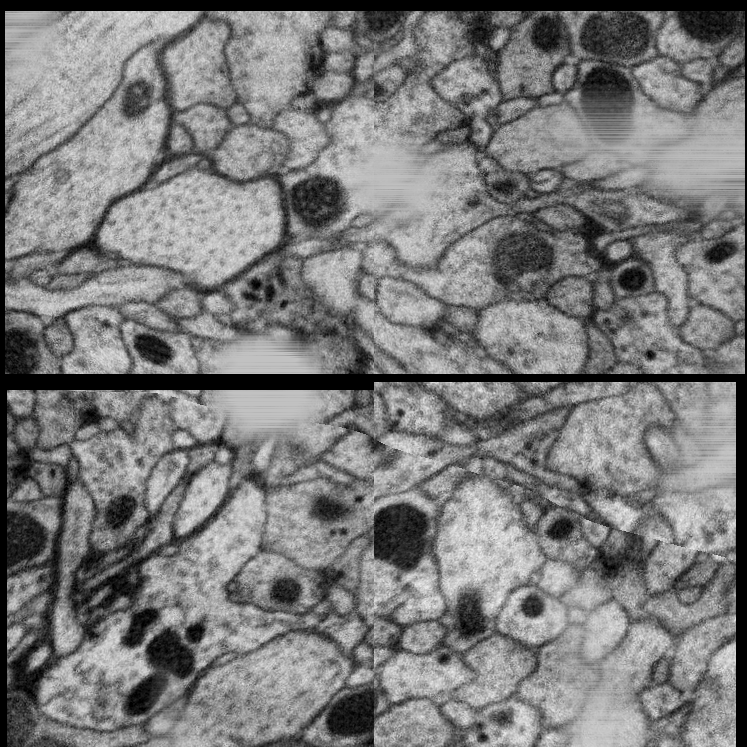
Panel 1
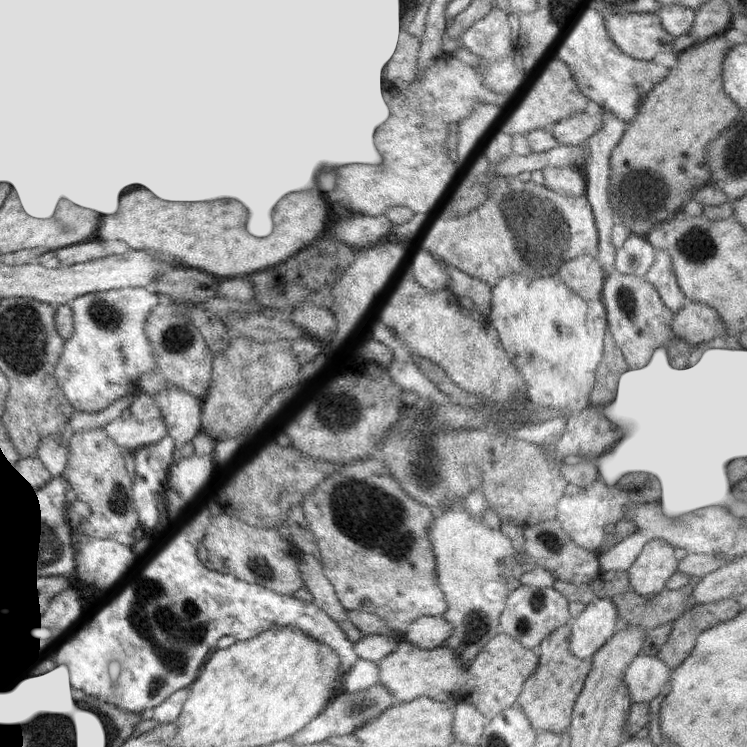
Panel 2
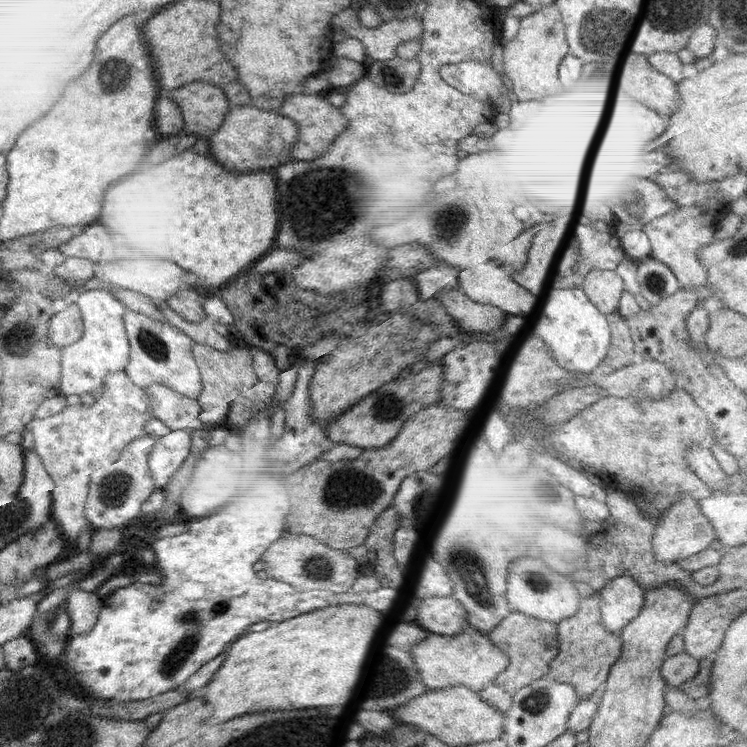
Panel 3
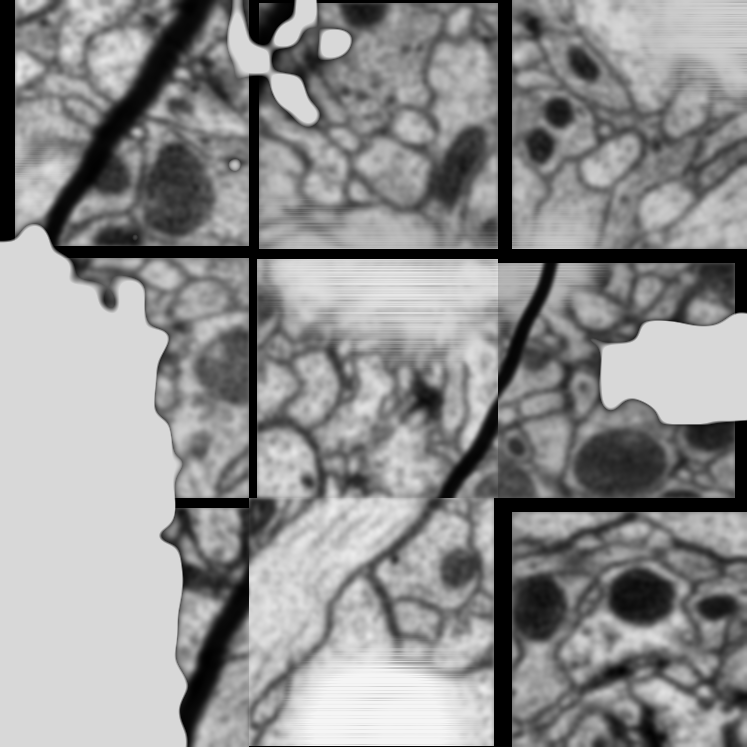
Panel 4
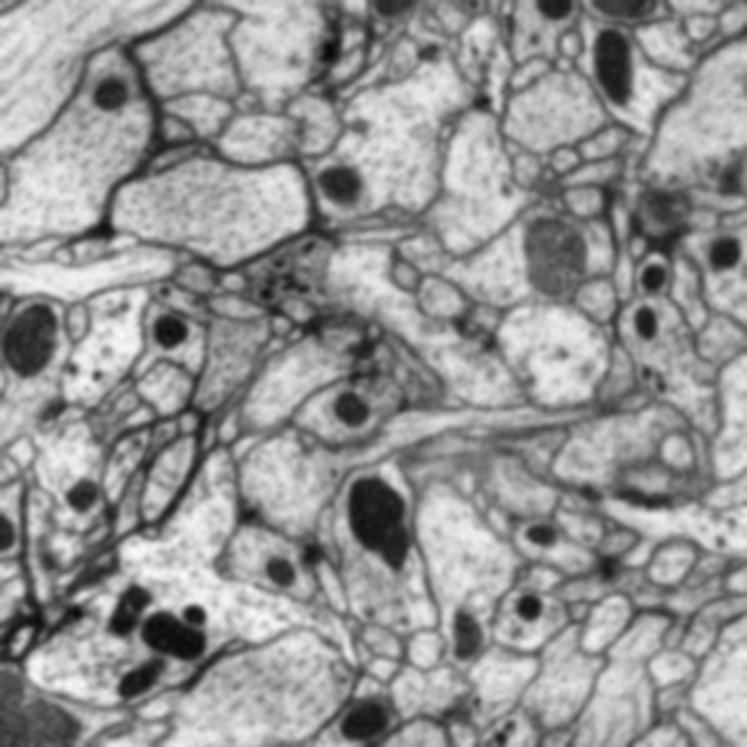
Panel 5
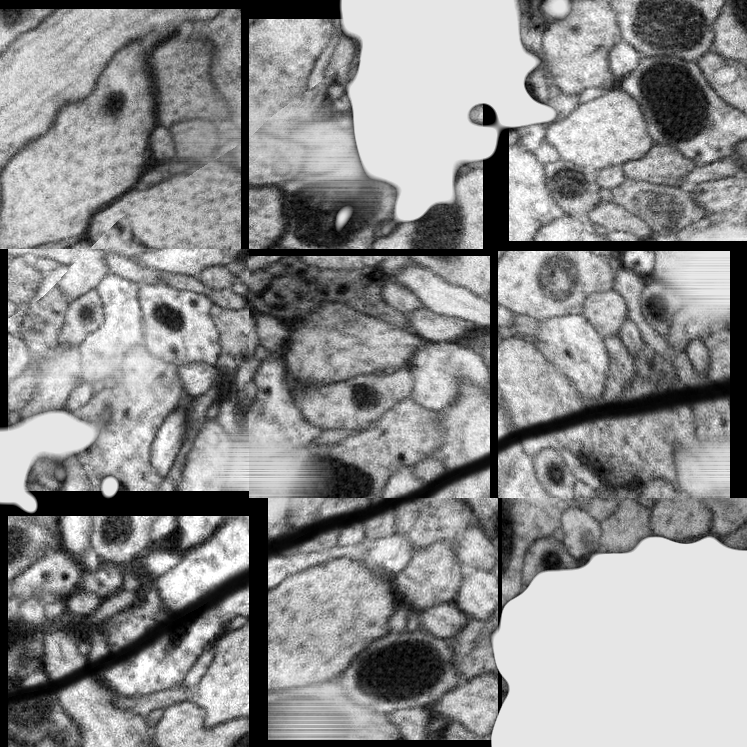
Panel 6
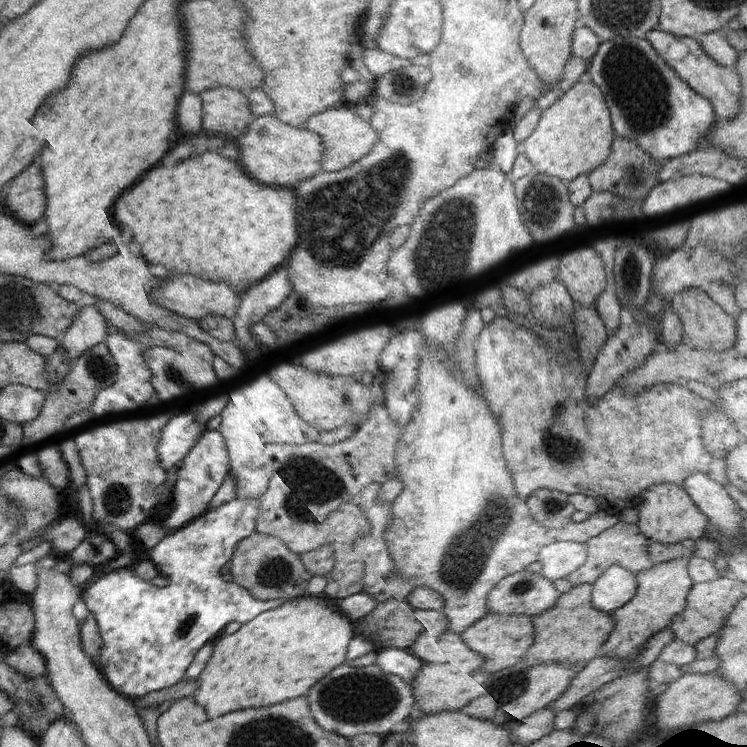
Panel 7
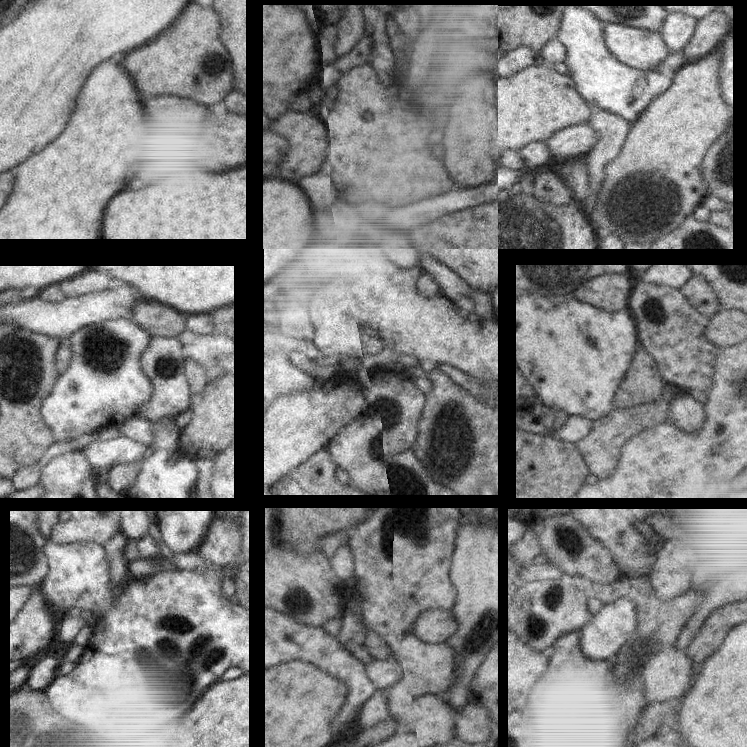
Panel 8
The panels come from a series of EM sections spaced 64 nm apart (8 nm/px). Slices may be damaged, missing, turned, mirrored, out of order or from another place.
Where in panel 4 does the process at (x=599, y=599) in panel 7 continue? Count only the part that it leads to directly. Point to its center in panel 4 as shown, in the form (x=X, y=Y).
(x=620, y=155)

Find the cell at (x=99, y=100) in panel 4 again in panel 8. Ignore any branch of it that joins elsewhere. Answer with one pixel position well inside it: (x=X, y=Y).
(x=272, y=342)

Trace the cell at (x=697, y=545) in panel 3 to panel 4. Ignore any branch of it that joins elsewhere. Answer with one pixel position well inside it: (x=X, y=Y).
(x=689, y=111)

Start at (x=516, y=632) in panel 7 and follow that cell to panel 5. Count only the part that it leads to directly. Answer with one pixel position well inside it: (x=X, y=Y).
(x=498, y=678)

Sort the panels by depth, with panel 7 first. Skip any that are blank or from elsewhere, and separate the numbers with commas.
7, 6, 3, 1, 5, 2, 8, 4

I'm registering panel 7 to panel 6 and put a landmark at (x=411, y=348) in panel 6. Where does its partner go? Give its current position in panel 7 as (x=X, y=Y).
(x=385, y=340)

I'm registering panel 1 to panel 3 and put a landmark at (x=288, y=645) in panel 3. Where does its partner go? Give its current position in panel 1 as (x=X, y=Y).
(x=249, y=676)

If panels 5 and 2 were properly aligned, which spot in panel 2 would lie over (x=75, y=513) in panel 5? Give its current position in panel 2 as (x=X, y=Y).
(x=116, y=525)

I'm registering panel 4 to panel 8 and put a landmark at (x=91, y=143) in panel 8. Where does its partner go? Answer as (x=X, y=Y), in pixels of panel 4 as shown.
(x=354, y=650)

